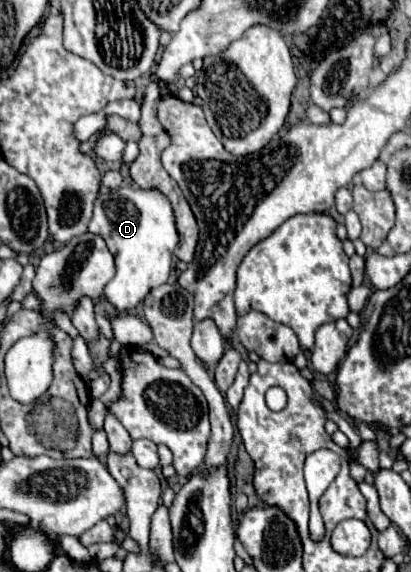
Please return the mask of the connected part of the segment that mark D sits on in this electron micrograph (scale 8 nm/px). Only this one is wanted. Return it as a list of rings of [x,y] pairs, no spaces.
[[[135,185],[115,191],[103,189],[95,199],[89,231],[101,235],[115,255],[117,273],[107,283],[105,297],[117,311],[133,311],[153,287],[167,283],[179,233],[171,201],[159,189],[141,189]]]

